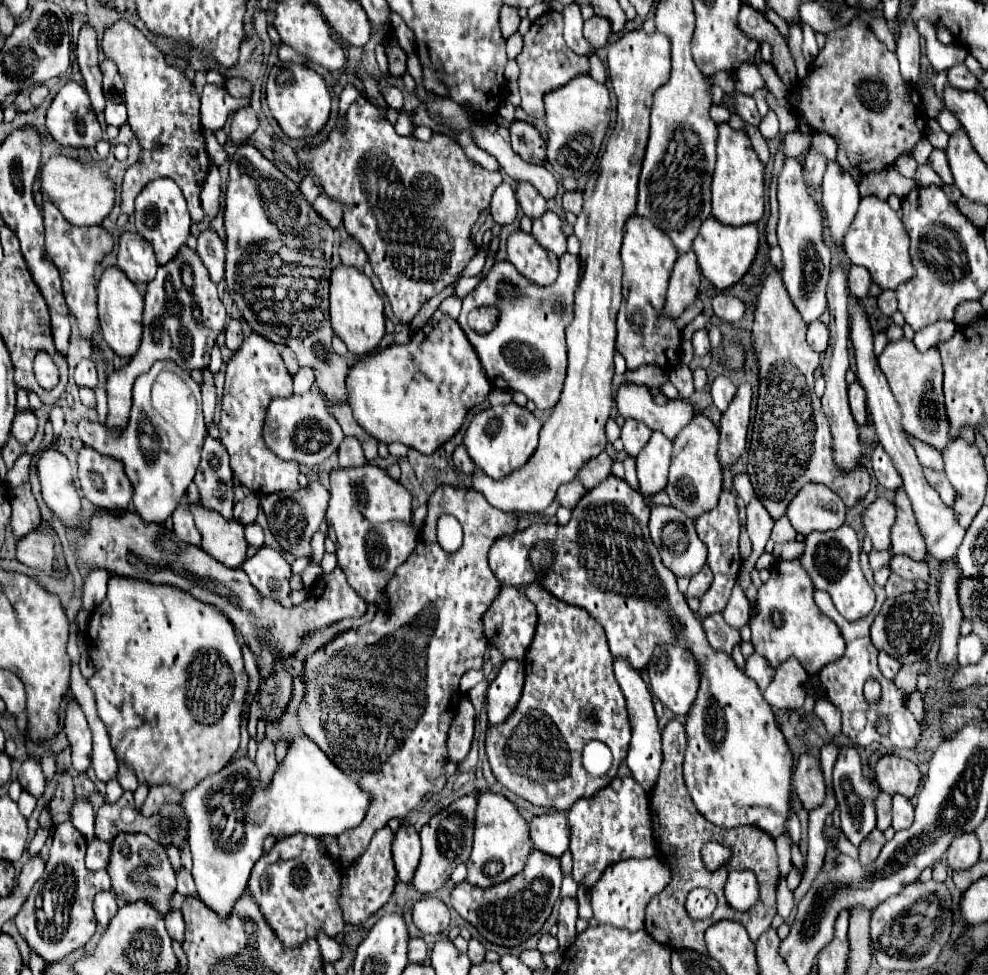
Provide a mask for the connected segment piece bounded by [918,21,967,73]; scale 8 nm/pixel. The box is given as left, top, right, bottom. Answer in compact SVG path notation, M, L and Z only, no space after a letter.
M918 21L918 31L927 41L927 58L935 72L941 72L964 61L967 51L958 43L942 44L936 37L936 27L928 21Z

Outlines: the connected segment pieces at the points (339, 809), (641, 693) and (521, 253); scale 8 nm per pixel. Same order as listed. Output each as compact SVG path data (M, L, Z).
M308 737L296 739L286 753L284 763L274 773L274 779L266 791L256 787L256 765L244 757L232 765L226 765L224 771L218 771L216 775L204 779L204 783L198 783L192 791L184 793L182 799L182 811L188 817L188 845L192 851L194 867L192 877L198 889L200 901L210 907L220 919L228 919L232 915L232 909L236 901L242 897L248 885L250 871L254 863L262 855L262 841L266 835L340 835L346 829L358 827L368 813L368 805L372 801L372 793L364 791L354 779L344 775L328 757L326 753Z
M614 661L614 673L616 679L620 683L620 689L626 697L626 705L628 705L628 715L630 715L630 725L632 725L632 739L630 739L630 749L628 749L628 769L632 773L632 777L644 787L646 793L650 793L656 785L658 773L660 773L660 765L662 765L662 745L660 745L660 729L658 729L658 719L654 713L654 705L652 705L652 697L650 691L644 683L644 679L640 677L638 671L632 671L632 667L628 667L624 661Z
M514 231L510 235L508 261L538 287L548 287L556 281L556 257L544 251L528 233Z

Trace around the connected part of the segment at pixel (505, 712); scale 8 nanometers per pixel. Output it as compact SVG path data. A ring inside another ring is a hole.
M506 659L500 667L496 679L490 683L486 709L490 723L502 723L518 705L524 685L524 661L522 659Z

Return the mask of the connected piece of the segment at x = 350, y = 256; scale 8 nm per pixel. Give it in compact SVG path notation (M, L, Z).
M350 237L346 243L340 245L340 259L344 265L350 265L350 267L356 267L356 269L364 269L364 263L366 263L366 255L364 255L364 249Z

